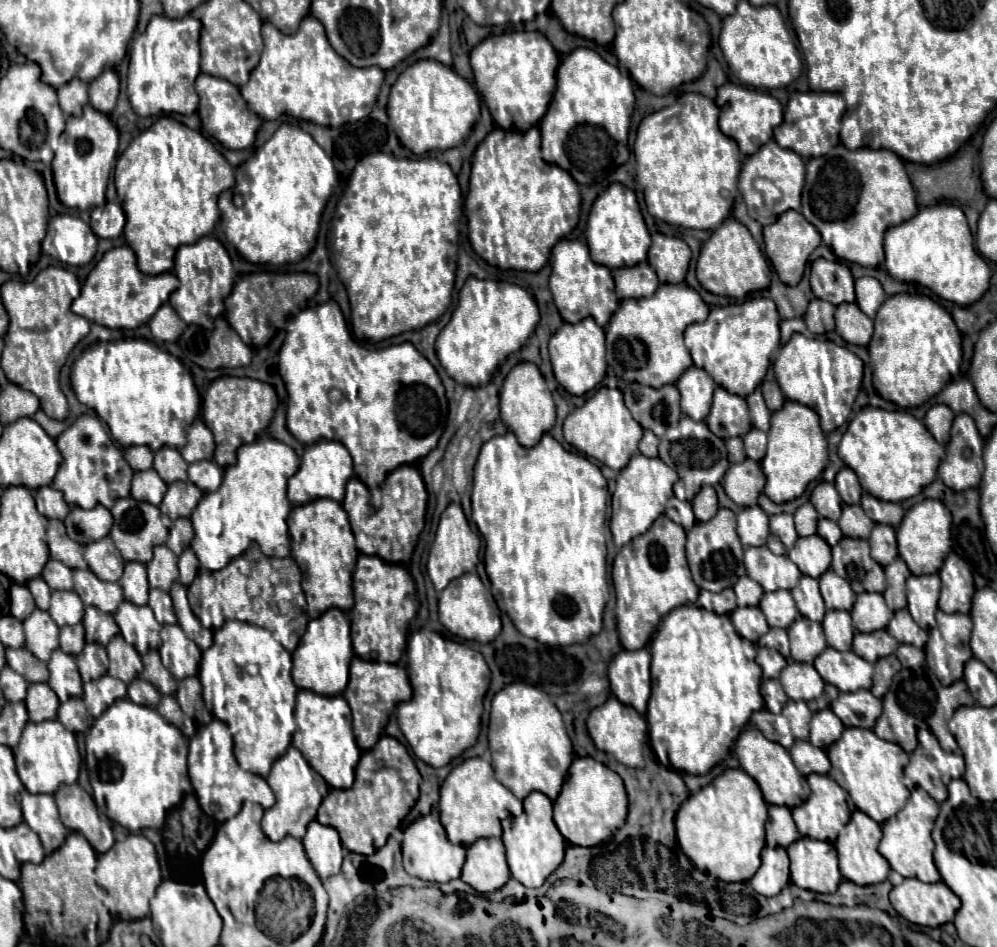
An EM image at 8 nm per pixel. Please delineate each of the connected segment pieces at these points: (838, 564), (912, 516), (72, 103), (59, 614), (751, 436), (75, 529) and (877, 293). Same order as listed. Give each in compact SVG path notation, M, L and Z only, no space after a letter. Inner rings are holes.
M843 538L837 546L833 546L833 564L831 570L837 572L839 576L843 576L855 592L883 592L883 584L875 584L871 582L871 586L865 584L865 576L867 576L867 566L865 560L867 556L863 556L867 550L867 542L865 540L855 540L855 538Z
M923 500L915 504L897 528L899 556L913 574L937 574L951 552L951 512L941 500Z
M73 78L71 82L63 84L57 90L59 96L59 106L67 116L79 116L83 106L87 104L87 84L81 82L79 78Z
M73 590L53 592L51 594L51 608L49 614L59 626L67 624L79 624L83 620L83 602L79 600L79 594Z
M753 428L745 438L745 452L747 452L747 458L755 460L755 462L761 462L763 456L765 456L765 450L767 450L767 434Z
M71 508L67 518L63 520L67 528L67 536L79 544L89 544L101 540L111 530L111 512L107 508Z
M863 276L863 278L855 280L855 294L857 294L859 308L871 318L875 316L875 312L879 310L879 306L885 300L885 292L883 292L881 284L871 276Z

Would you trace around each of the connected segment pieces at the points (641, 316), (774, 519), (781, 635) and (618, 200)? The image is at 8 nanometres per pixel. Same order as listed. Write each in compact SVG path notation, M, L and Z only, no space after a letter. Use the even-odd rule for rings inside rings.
M661 284L657 292L649 298L643 300L623 300L615 316L611 316L605 334L607 334L607 362L615 372L615 354L611 346L623 344L619 340L629 340L635 338L637 342L643 344L647 352L647 360L643 362L637 372L623 372L617 366L619 376L625 382L639 382L651 388L661 388L665 384L675 384L675 380L689 368L693 366L693 360L689 356L689 350L683 342L683 332L689 324L703 322L709 314L709 306L701 300L701 296L689 288L687 284Z
M775 514L771 516L769 528L775 536L779 536L779 540L791 550L795 540L799 538L795 532L795 524L793 524L793 514Z
M771 628L767 632L767 636L763 636L763 640L759 640L757 644L767 646L767 648L775 648L785 658L789 658L789 638L787 638L787 632L783 628Z
M611 184L593 202L593 208L591 208L589 220L587 220L585 238L587 246L591 250L591 260L595 260L595 264L603 264L611 270L647 260L647 248L651 246L651 236L647 232L645 220L641 216L635 192L625 188L623 184Z

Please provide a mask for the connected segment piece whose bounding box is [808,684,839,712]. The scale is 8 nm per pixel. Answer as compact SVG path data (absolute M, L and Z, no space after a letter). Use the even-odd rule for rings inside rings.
M830 684L825 685L824 694L816 699L808 702L808 707L812 712L823 710L838 698L839 691L836 687Z

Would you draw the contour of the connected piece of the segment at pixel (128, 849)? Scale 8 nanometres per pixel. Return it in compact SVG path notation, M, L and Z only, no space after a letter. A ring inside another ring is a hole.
M141 833L129 834L125 840L117 842L109 852L101 854L97 860L97 884L107 890L107 894L117 902L117 916L121 920L141 920L149 916L149 900L162 881L155 846Z

